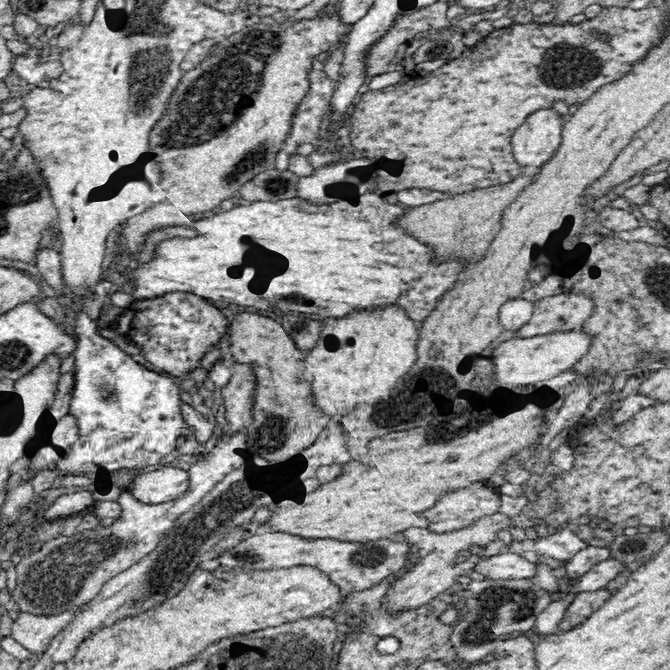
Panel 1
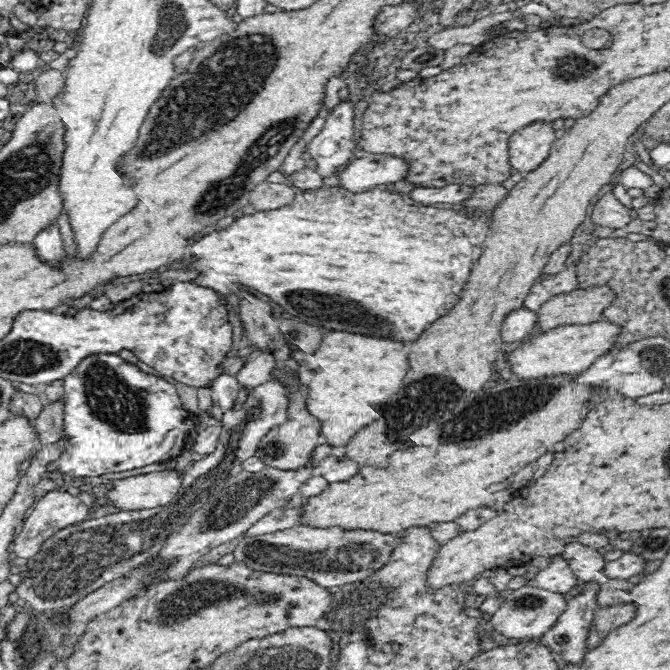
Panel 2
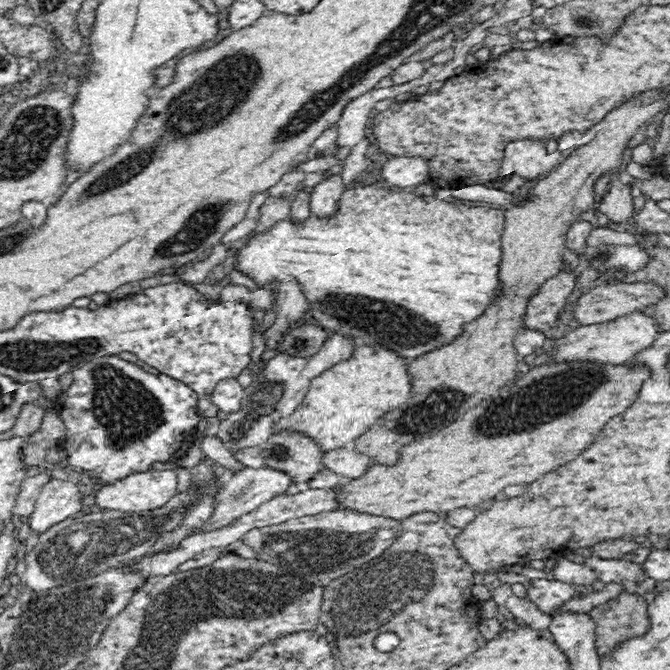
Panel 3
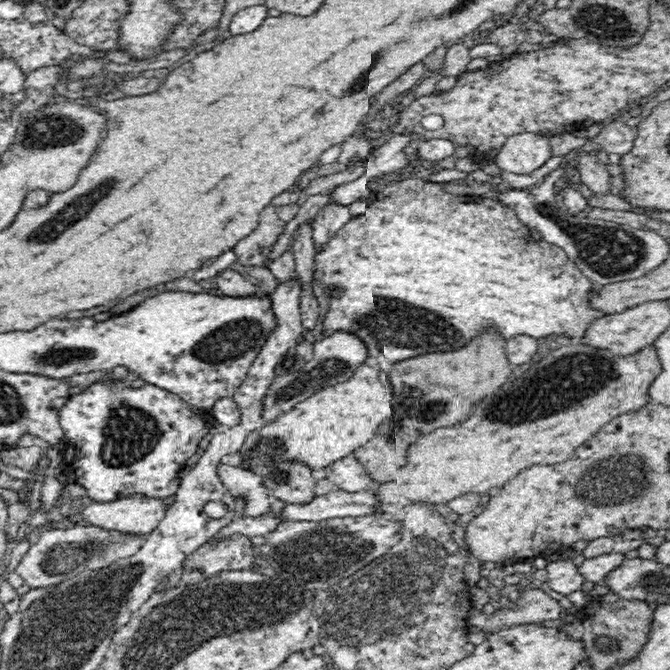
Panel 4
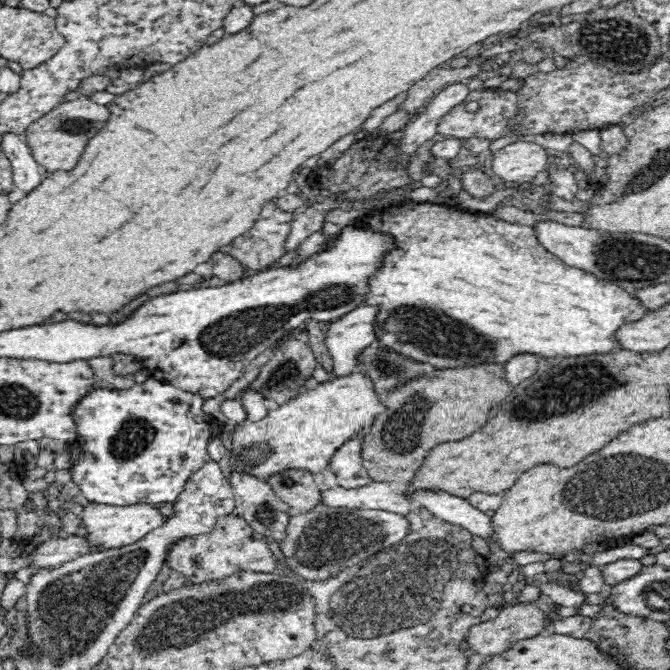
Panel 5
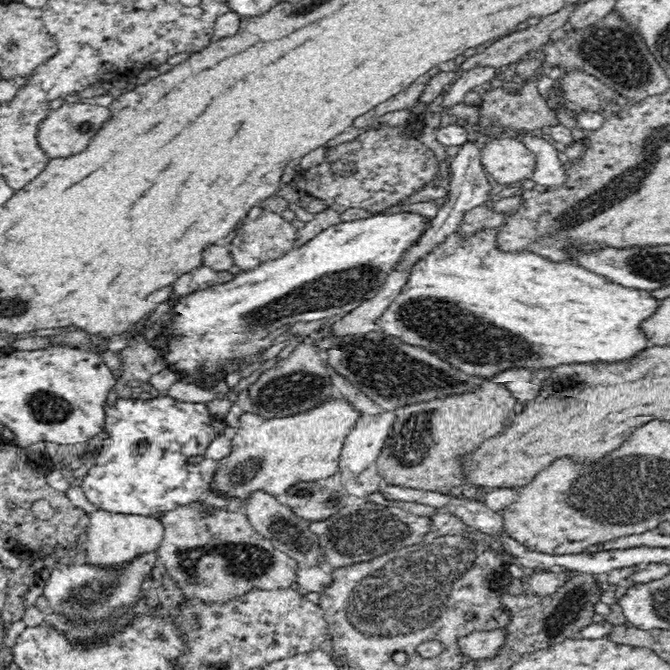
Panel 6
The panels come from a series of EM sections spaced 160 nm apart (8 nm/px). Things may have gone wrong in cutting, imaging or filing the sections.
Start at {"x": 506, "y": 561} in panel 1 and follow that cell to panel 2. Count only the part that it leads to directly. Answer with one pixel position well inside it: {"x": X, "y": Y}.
{"x": 556, "y": 577}

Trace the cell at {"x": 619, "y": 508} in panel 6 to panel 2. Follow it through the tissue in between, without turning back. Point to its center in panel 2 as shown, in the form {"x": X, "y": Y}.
{"x": 628, "y": 467}

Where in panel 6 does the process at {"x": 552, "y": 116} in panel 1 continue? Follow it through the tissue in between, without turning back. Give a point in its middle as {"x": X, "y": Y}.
{"x": 509, "y": 160}

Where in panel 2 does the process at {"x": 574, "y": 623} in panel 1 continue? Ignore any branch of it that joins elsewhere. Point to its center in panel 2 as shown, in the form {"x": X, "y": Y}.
{"x": 606, "y": 619}

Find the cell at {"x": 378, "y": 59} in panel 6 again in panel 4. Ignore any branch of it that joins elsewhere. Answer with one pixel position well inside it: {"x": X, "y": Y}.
{"x": 231, "y": 129}

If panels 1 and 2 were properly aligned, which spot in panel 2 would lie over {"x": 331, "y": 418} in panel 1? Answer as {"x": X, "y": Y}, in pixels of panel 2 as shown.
{"x": 332, "y": 417}

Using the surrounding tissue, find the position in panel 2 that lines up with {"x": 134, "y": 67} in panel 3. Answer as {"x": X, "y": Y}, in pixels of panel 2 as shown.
{"x": 135, "y": 59}

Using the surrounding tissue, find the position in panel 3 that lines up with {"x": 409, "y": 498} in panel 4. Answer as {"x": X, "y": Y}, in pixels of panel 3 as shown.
{"x": 417, "y": 501}

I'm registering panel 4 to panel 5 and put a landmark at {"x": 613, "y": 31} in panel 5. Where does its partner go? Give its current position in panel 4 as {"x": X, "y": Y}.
{"x": 612, "y": 25}

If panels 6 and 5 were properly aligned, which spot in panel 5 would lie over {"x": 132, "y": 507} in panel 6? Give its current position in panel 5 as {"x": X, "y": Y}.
{"x": 125, "y": 505}

